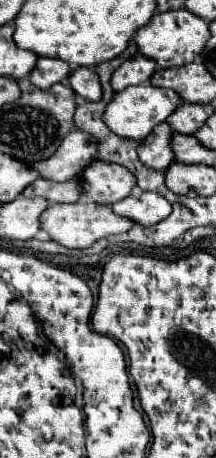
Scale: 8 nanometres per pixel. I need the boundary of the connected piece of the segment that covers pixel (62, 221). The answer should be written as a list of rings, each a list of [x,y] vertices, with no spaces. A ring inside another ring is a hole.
[[[76,202],[76,204],[50,204],[42,216],[40,216],[42,230],[50,234],[50,240],[54,240],[60,246],[66,248],[90,248],[96,240],[128,232],[134,222],[128,218],[118,218],[110,206],[94,206],[94,202]]]

